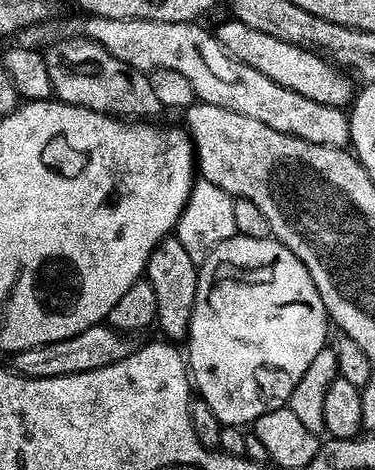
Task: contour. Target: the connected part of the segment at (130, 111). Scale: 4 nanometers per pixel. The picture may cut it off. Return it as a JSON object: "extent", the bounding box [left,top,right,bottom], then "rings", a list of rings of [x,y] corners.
{"extent":[45,35,164,121],"rings":[[[82,35],[54,42],[45,53],[47,71],[54,96],[67,105],[82,106],[122,119],[149,121],[158,117],[164,106],[156,98],[146,72],[117,59],[99,43]]]}

